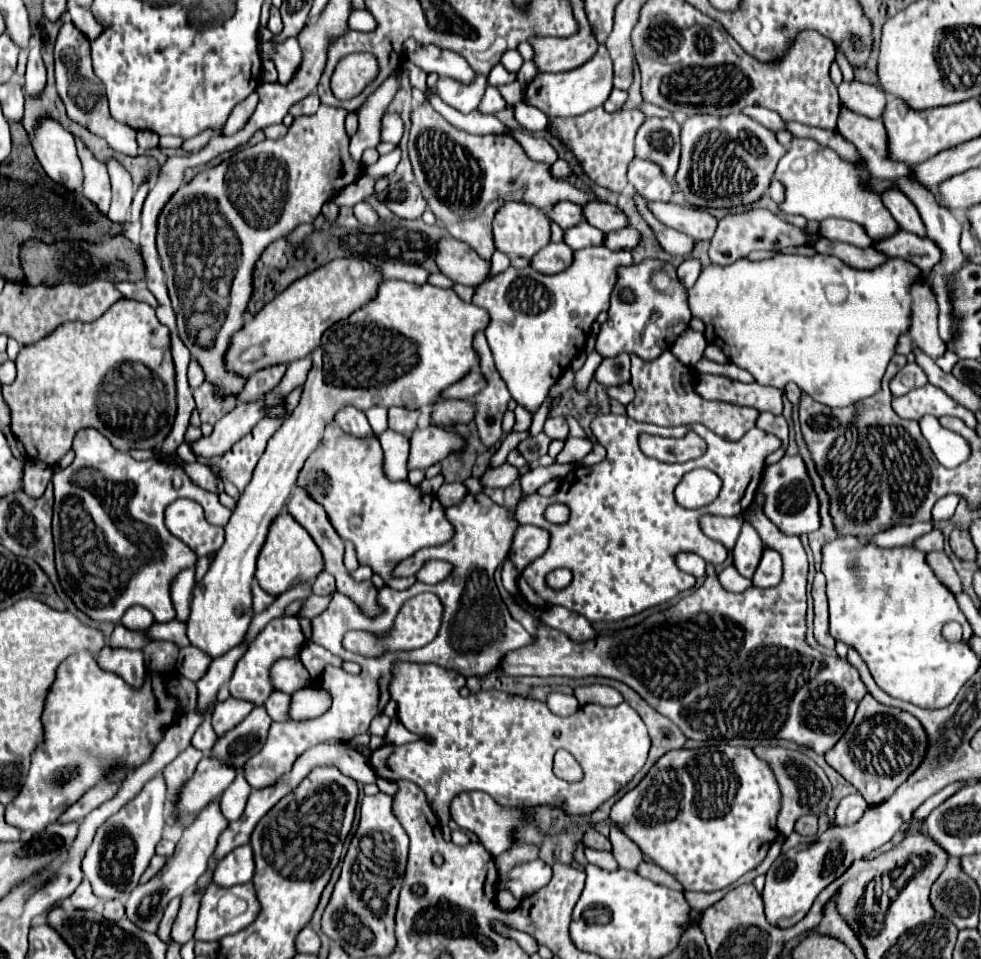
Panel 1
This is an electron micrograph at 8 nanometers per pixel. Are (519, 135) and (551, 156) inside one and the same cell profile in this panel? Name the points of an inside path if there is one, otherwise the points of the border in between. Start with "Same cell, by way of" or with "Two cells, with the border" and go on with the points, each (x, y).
Same cell, by way of (535, 149)

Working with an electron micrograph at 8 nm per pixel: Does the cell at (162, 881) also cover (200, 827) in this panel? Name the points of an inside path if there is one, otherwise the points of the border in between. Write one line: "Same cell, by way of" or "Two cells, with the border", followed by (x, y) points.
Same cell, by way of (183, 855)

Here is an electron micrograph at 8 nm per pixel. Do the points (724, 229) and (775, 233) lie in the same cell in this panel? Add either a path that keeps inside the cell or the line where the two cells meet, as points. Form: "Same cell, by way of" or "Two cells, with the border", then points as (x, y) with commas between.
Same cell, by way of (749, 219)

